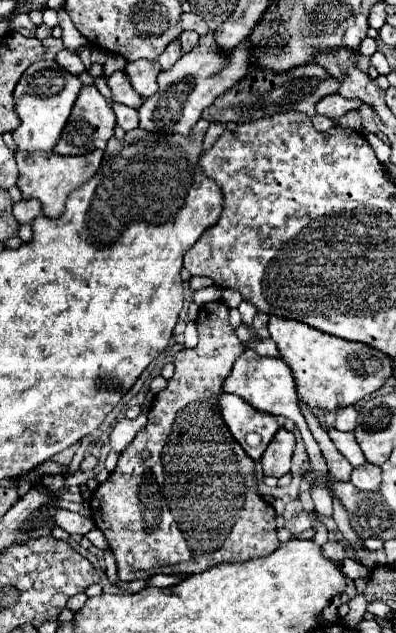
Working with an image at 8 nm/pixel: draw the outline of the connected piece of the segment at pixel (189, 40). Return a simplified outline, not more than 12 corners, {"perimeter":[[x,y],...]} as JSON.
{"perimeter":[[184,31],[180,35],[182,51],[188,53],[198,45],[196,31]]}

